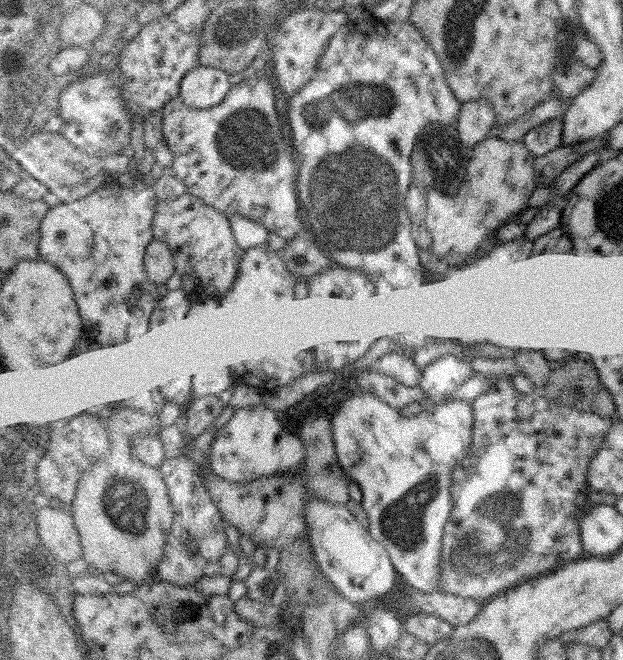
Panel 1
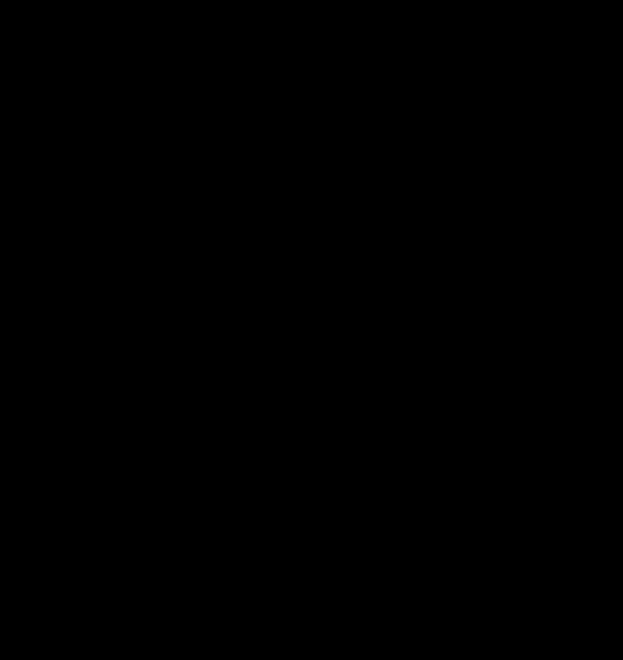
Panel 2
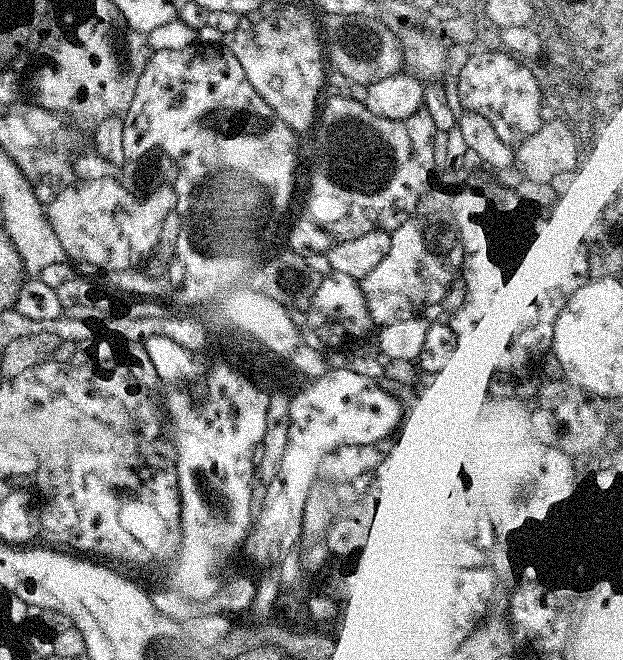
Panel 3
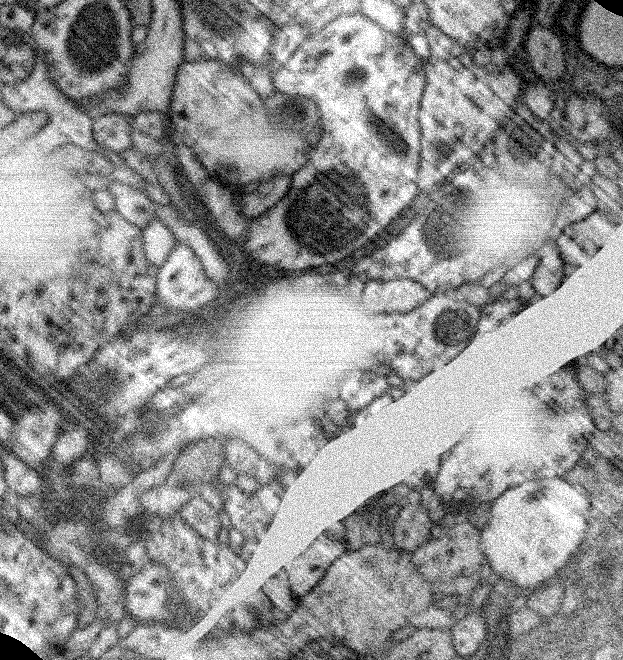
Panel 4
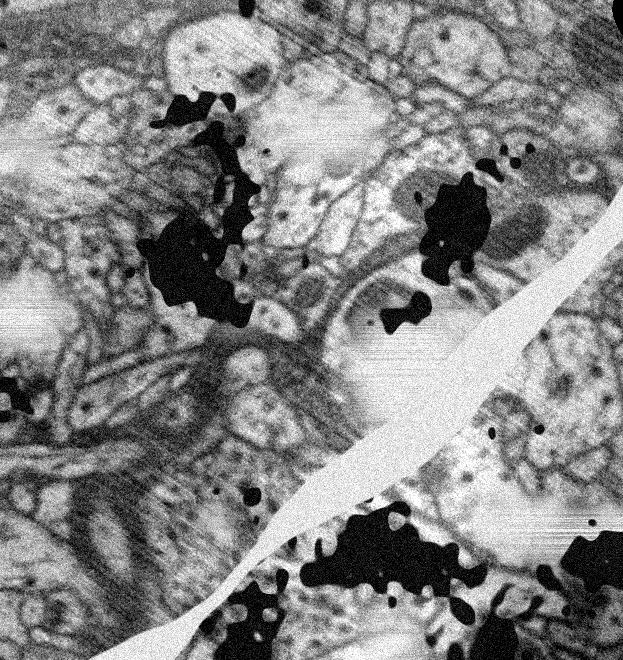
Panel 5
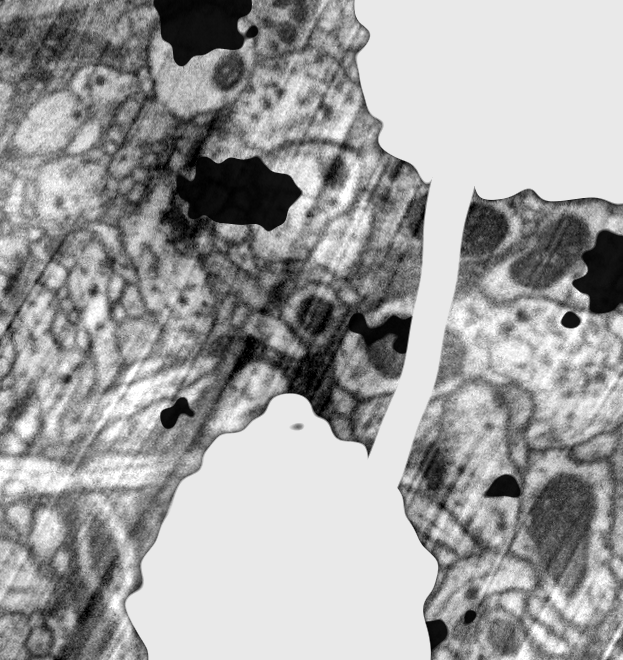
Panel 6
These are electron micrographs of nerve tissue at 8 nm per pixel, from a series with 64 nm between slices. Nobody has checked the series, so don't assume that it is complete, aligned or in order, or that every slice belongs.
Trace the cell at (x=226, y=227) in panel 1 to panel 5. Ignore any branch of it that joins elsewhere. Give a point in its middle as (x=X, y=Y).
(x=309, y=181)

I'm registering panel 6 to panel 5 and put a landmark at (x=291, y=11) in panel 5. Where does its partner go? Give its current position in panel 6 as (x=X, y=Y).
(x=262, y=5)

